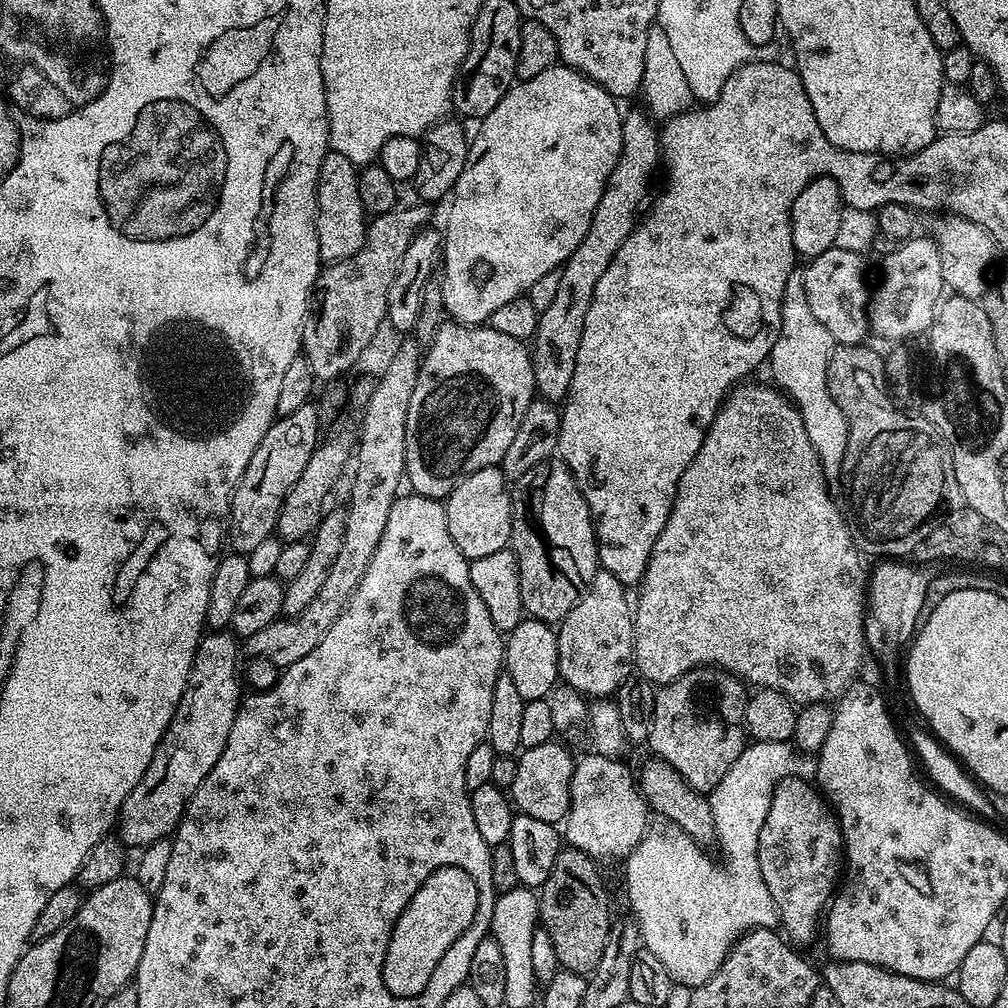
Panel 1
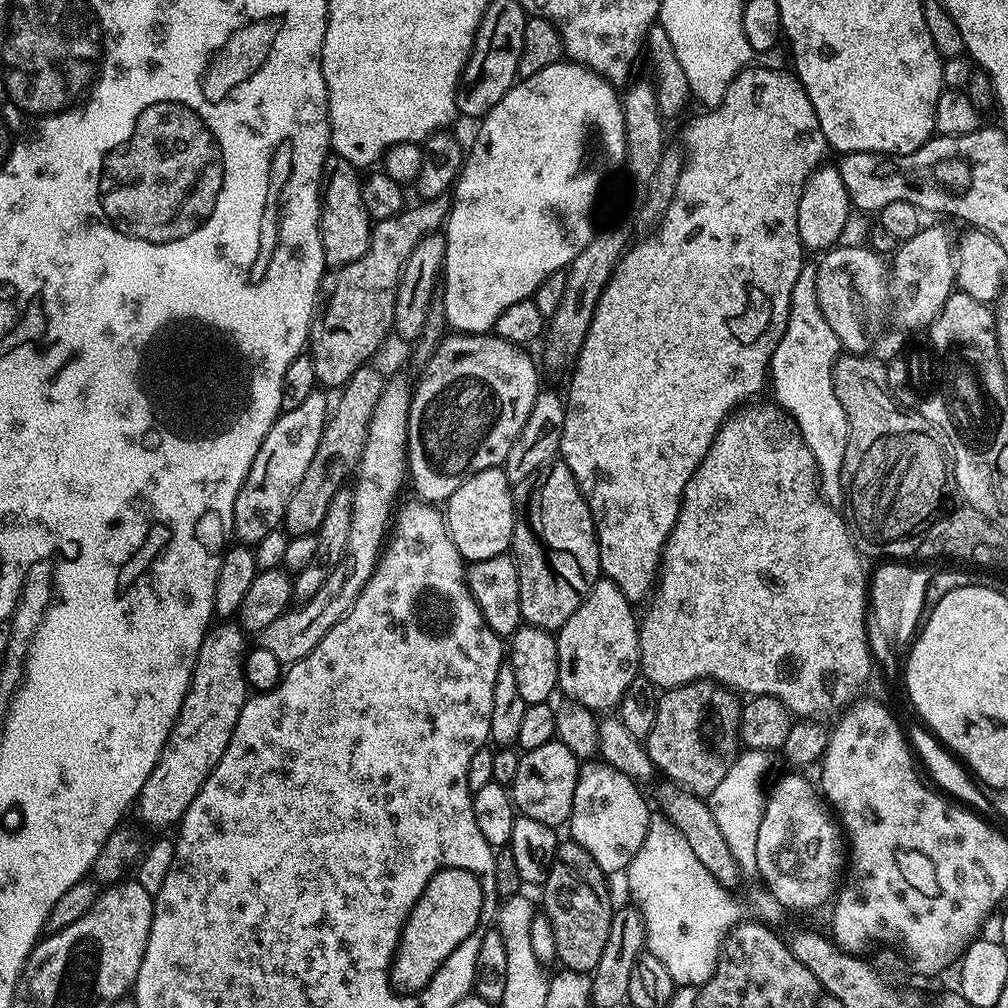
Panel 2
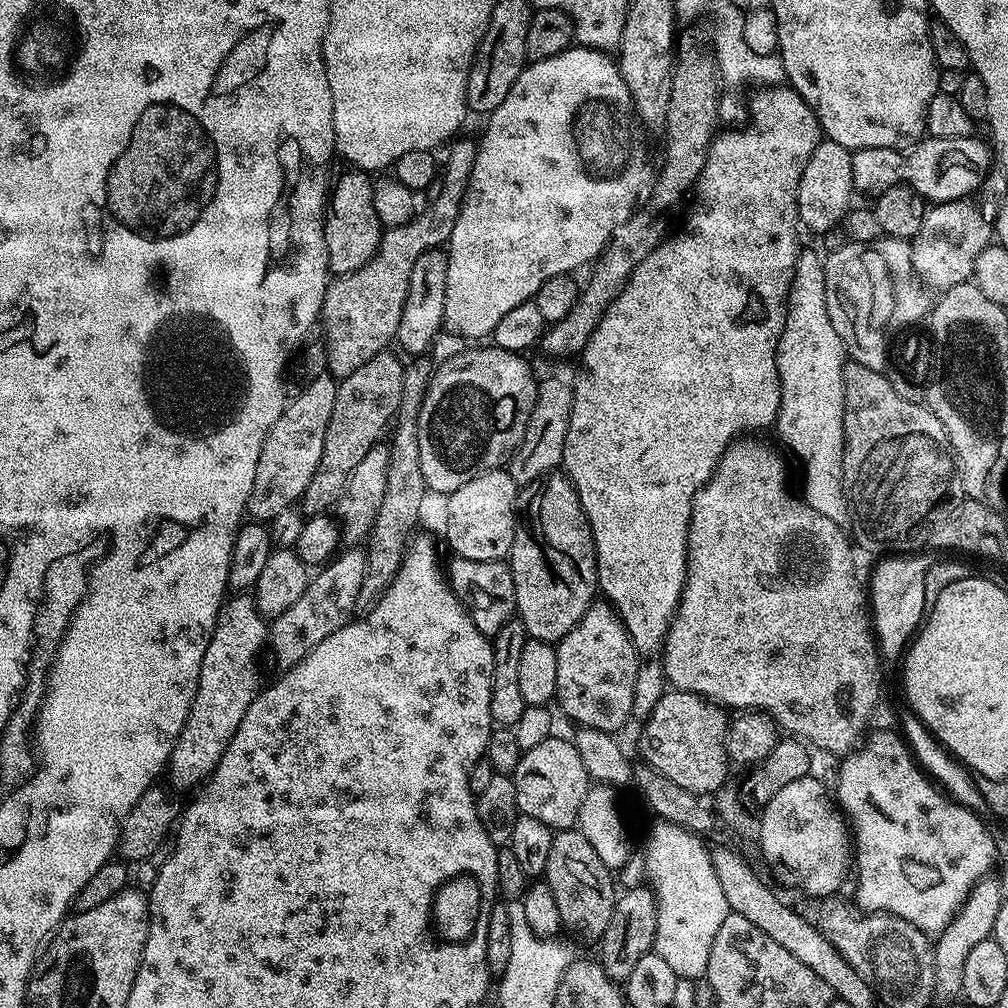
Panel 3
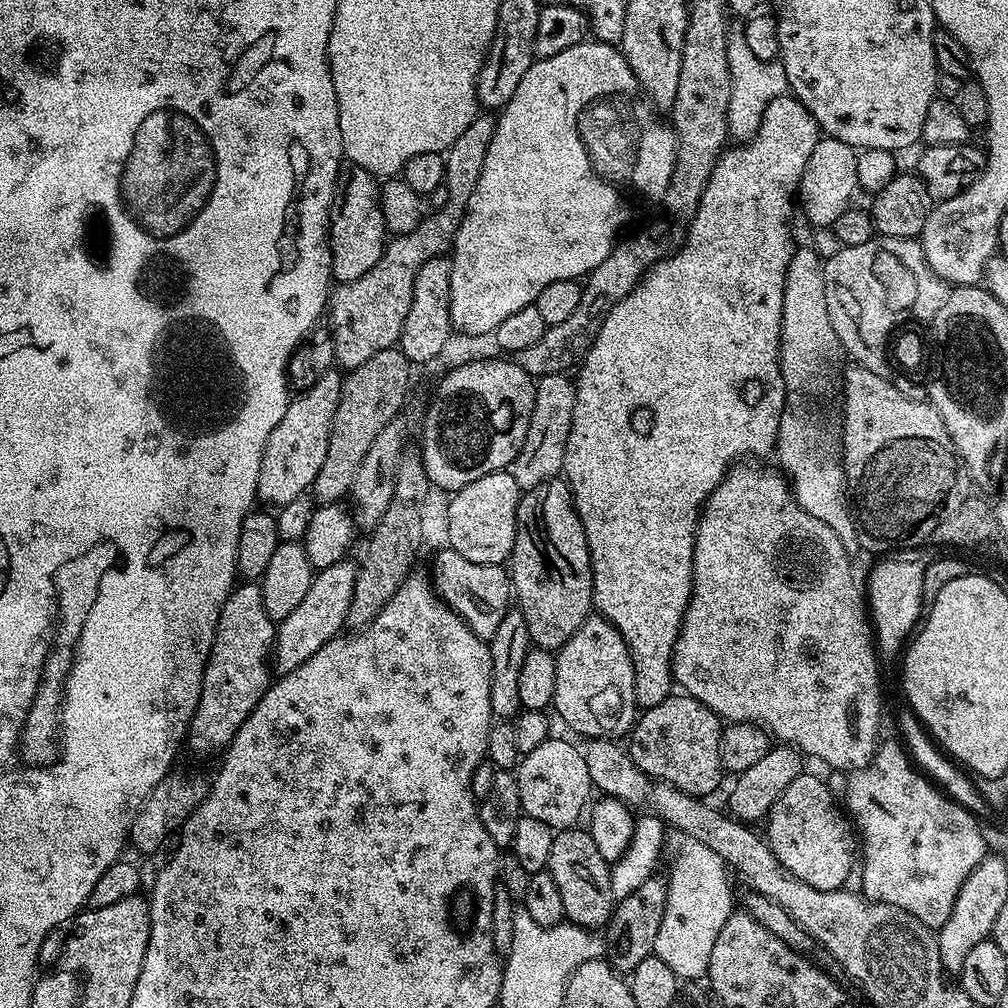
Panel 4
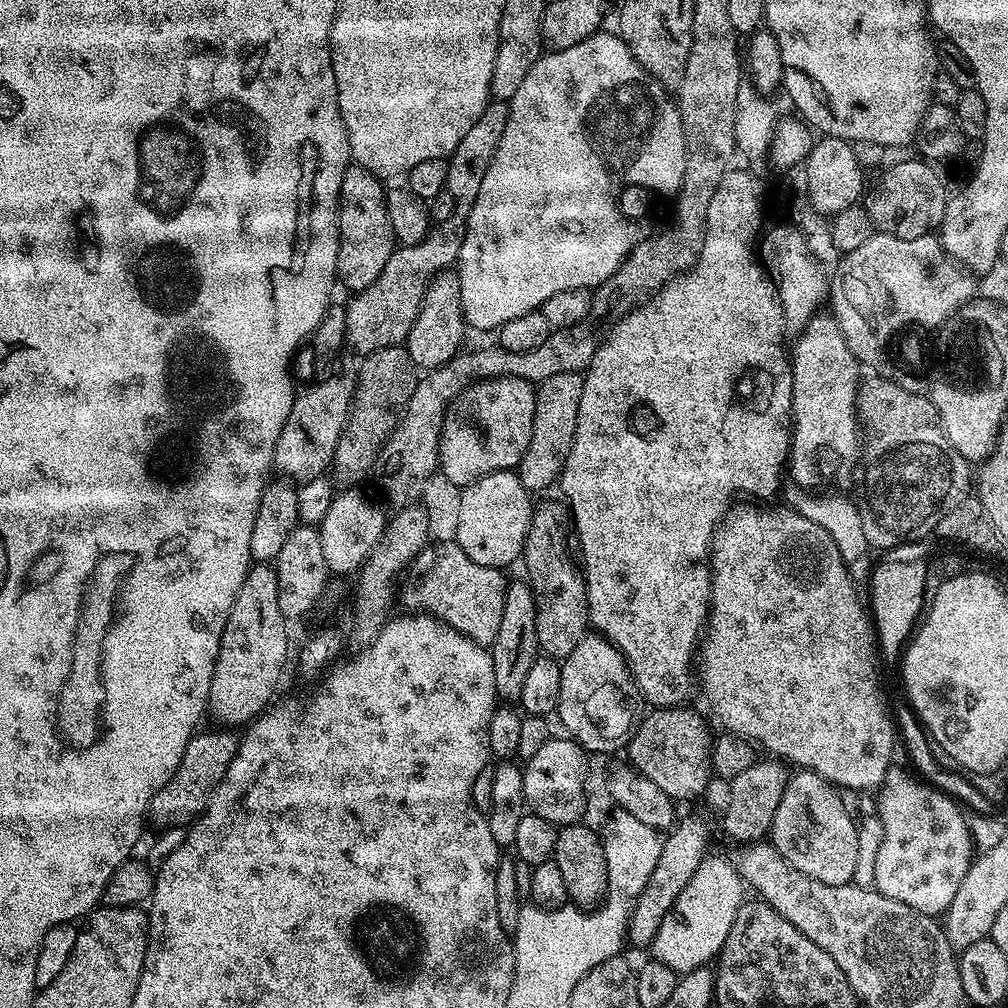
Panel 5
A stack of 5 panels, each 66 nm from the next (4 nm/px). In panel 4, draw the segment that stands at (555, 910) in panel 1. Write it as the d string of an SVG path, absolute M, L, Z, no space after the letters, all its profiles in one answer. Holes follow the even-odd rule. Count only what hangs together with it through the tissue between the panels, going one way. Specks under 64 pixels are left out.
M573 826L557 831L554 846L550 850L547 871L551 872L555 884L558 885L558 894L562 894L567 923L589 930L600 930L612 919L612 870L606 858L599 853L598 846L588 830Z

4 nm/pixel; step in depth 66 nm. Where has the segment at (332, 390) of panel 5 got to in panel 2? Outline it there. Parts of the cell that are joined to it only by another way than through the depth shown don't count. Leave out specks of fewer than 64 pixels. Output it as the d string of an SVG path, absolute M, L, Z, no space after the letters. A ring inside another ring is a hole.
M317 390L305 398L299 406L281 411L280 417L270 426L258 454L250 466L250 474L234 502L235 539L248 546L255 546L271 531L279 529L284 523L286 506L290 506L290 497L306 475L310 462L314 459L314 450L322 438L322 430L328 421L330 400Z

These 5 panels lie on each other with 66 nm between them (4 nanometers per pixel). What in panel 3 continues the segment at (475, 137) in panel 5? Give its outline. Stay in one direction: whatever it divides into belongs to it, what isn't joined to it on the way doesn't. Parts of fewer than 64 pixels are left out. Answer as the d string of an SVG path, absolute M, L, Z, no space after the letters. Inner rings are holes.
M453 139L447 145L448 165L445 168L443 165L442 179L438 184L440 197L429 208L421 207L410 223L387 229L381 235L380 245L374 258L370 258L370 262L366 262L366 266L345 276L337 276L329 283L320 307L319 323L324 324L322 343L328 359L326 372L337 381L345 380L350 374L354 374L354 370L358 370L358 366L366 366L366 362L370 362L370 358L385 351L395 341L398 322L402 322L402 306L406 306L406 290L410 290L410 273L414 271L414 262L418 262L419 256L426 254L426 250L447 245L448 240L454 234L454 226L458 222L460 207L468 189L468 175L474 170L477 146L475 139L460 139Z

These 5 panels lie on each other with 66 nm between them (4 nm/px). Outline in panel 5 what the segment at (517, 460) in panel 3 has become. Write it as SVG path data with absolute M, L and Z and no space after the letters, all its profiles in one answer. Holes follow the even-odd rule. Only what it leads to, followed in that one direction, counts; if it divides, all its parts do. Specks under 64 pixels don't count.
M581 373L554 374L539 381L534 402L534 422L530 430L530 446L522 454L518 475L522 486L530 494L557 483L566 466L570 446L574 446L574 426L578 426L578 402L582 402L584 378Z

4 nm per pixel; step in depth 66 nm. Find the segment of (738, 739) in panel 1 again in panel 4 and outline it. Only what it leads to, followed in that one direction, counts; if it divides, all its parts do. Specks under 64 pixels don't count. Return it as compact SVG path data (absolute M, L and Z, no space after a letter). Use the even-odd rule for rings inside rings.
M673 694L637 719L630 733L631 757L649 778L665 780L691 796L708 798L726 776L720 753L721 731L722 720L714 710L693 696Z

